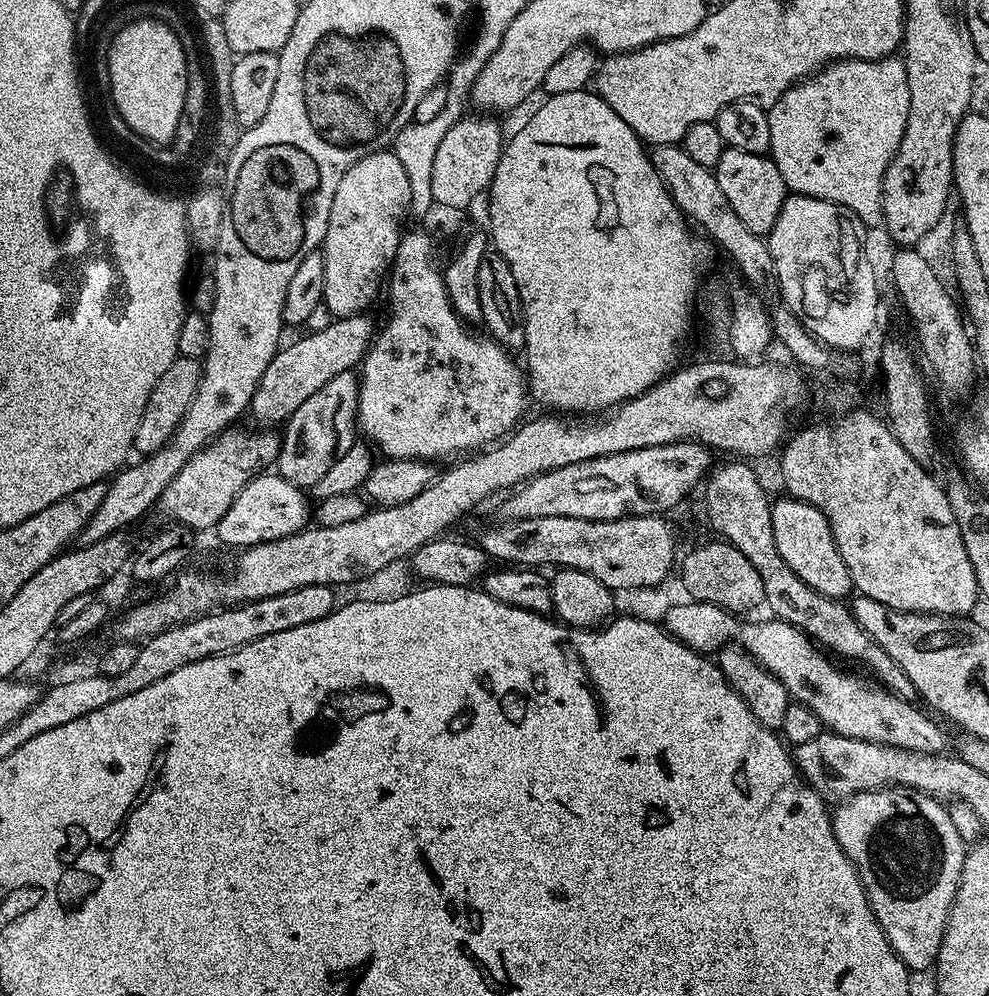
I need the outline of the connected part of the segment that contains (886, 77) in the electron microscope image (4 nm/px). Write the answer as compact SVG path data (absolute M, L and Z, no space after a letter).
M890 55L885 56L882 60L837 60L829 64L828 67L820 69L815 76L801 80L790 90L786 90L786 94L782 94L782 98L778 98L778 102L774 102L772 107L767 109L767 114L770 118L770 146L772 147L770 155L773 162L778 166L789 193L818 198L819 200L829 200L835 204L846 206L846 210L853 212L865 229L876 227L879 229L883 225L882 182L886 170L902 142L902 134L906 130L906 114L910 114L910 86L903 59Z

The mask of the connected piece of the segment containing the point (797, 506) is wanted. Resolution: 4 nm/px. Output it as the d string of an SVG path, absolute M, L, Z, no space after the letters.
M791 498L783 499L778 502L776 500L771 505L774 541L777 543L778 553L782 554L786 565L794 570L798 578L819 594L834 600L847 597L853 591L850 570L846 570L842 554L838 554L838 546L834 542L834 534L830 530L828 519L806 502Z

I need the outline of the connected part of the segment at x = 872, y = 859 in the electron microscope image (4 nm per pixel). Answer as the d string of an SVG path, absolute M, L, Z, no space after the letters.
M875 788L854 794L835 805L832 825L838 846L842 846L846 858L850 858L860 873L860 881L868 891L868 900L890 946L912 972L929 971L935 965L936 955L942 946L944 923L948 920L948 911L956 897L966 851L964 839L958 834L954 822L950 822L947 807L934 797L913 788Z

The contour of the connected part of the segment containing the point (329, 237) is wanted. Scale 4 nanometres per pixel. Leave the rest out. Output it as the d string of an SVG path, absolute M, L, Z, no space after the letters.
M391 150L372 152L363 156L343 175L334 196L331 207L330 222L327 223L322 251L326 262L326 278L323 279L323 305L332 312L332 316L340 319L361 315L369 306L378 290L378 280L389 271L392 259L396 256L397 246L404 226L404 216L409 213L410 182L407 181L406 170L398 161L396 153Z

